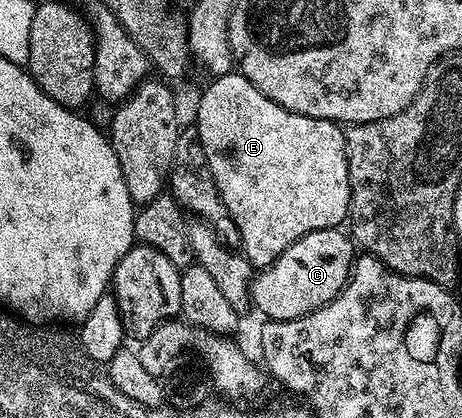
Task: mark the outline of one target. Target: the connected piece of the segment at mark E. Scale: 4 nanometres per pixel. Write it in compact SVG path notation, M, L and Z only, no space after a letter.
M238 71L226 72L224 76L216 76L210 82L212 84L199 96L199 105L195 108L193 125L199 132L201 146L205 150L205 158L209 162L209 170L213 174L213 182L221 194L223 205L227 207L227 216L235 223L235 228L239 231L239 240L243 243L241 245L243 255L251 263L252 269L268 268L276 258L285 254L285 250L289 250L289 246L293 246L293 242L305 238L305 234L322 228L340 227L348 219L351 211L351 187L349 186L349 166L347 165L347 137L344 129L334 120L293 114L277 102L265 98L265 94L261 94L261 90L257 90L257 86L253 86L253 82L249 82Z

